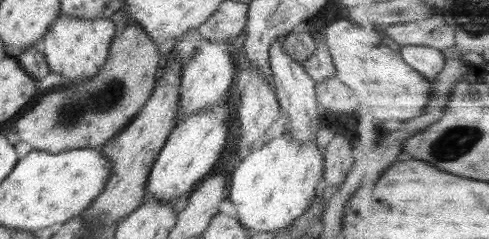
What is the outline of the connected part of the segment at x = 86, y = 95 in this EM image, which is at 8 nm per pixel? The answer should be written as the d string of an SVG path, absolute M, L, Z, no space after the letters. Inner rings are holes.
M127 20L120 36L112 39L104 66L90 78L80 78L79 82L64 86L63 90L44 94L16 121L17 139L32 146L32 151L48 153L101 148L150 98L164 52L165 49L154 44L139 24Z

